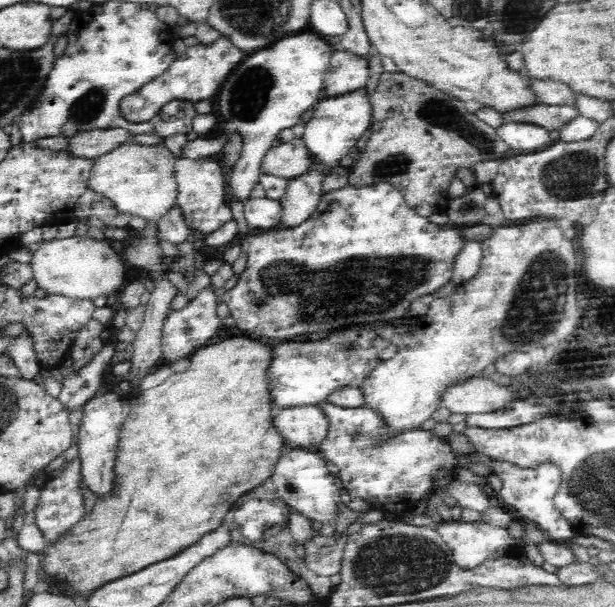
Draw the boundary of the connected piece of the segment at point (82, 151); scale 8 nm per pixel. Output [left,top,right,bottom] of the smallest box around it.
[63,129,131,160]

